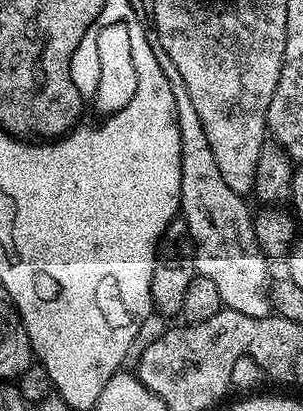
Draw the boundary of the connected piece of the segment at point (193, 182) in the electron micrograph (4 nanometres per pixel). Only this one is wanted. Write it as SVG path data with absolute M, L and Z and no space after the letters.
M153 27L147 28L145 33L148 46L152 47L152 54L159 62L160 69L164 72L164 77L169 79L169 89L173 95L173 105L176 109L177 128L180 132L180 185L181 201L179 212L183 223L186 224L189 242L194 242L194 255L192 262L194 270L199 275L208 277L216 284L216 290L220 293L220 301L227 311L244 313L248 317L257 319L269 319L272 315L270 305L270 285L272 274L267 256L258 246L258 239L254 236L254 224L252 213L250 215L248 207L239 192L231 189L230 186L220 177L219 167L215 163L208 139L204 134L204 127L200 124L200 117L197 116L196 109L193 108L192 99L188 96L188 89L185 88L184 79L177 72L176 65L172 62L160 43L158 31Z

